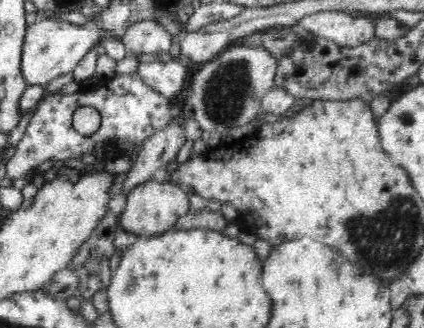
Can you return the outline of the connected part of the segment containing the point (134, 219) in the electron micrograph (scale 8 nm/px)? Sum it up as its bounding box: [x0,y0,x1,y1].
[120,178,190,237]

